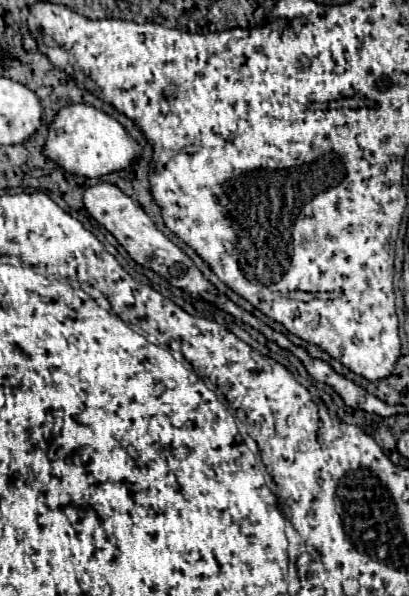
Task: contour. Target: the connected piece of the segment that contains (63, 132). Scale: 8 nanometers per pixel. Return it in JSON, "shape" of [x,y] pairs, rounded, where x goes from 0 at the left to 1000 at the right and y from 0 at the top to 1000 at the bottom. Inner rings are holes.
{"shape":[[[161,176],[137,190],[117,213],[103,260],[166,290],[249,297],[274,287],[308,284],[342,260],[342,247],[313,230],[303,213],[254,186],[240,186],[220,176]]]}

